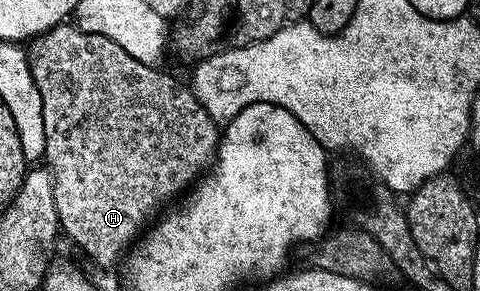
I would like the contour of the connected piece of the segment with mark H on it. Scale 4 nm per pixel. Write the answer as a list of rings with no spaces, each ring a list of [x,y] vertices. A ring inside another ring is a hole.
[[[64,22],[34,37],[26,49],[27,62],[31,65],[31,77],[41,94],[41,106],[45,118],[45,157],[46,167],[51,169],[53,178],[53,198],[57,202],[57,214],[62,235],[68,236],[89,259],[103,268],[111,268],[122,261],[130,252],[141,233],[174,201],[182,197],[191,185],[212,167],[219,151],[221,139],[220,125],[215,125],[216,117],[207,112],[196,98],[194,91],[186,83],[178,84],[167,72],[159,72],[158,67],[151,67],[139,62],[125,50],[103,37],[101,33],[83,33],[74,23]]]

